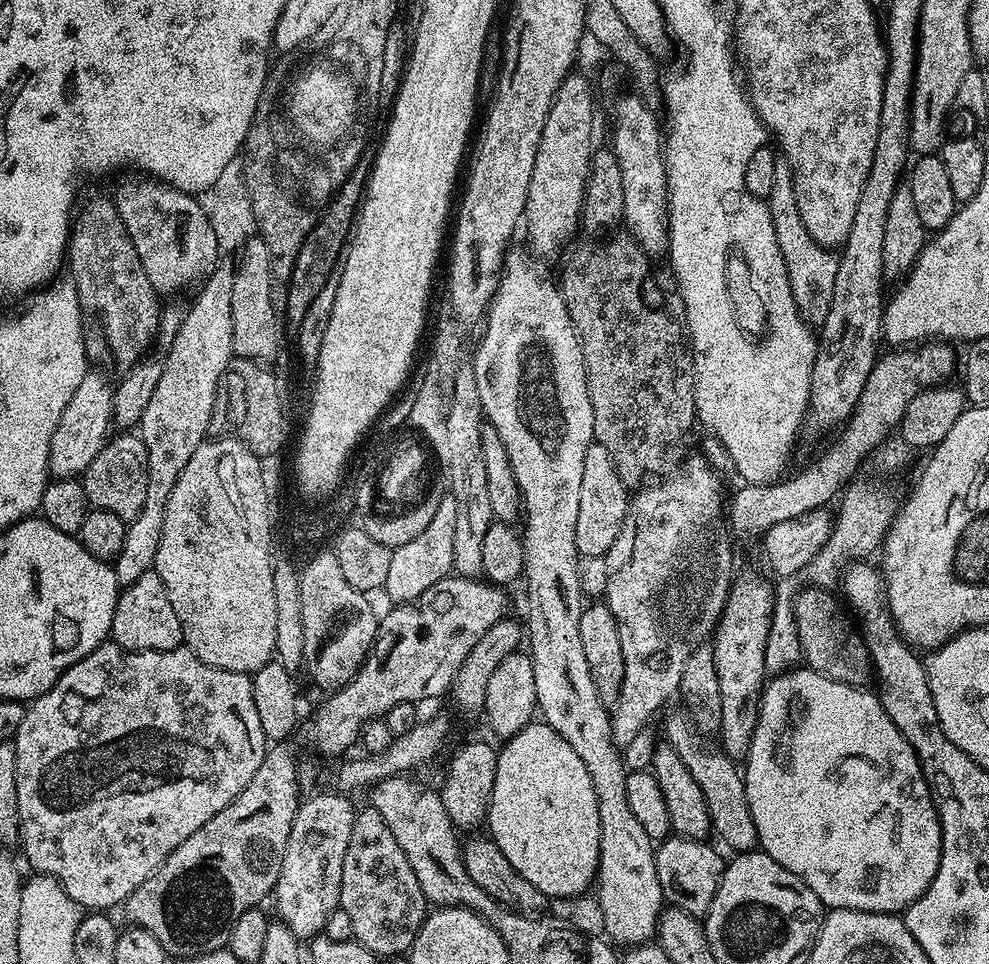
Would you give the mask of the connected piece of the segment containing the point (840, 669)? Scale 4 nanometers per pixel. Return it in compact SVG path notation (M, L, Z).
M804 586L795 597L795 614L799 623L803 663L813 672L822 674L834 682L867 689L874 680L872 656L845 605L831 595L833 593L829 589Z

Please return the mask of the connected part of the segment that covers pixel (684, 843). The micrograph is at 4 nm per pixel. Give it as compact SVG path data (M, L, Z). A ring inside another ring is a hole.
M672 834L667 840L659 841L656 848L658 882L662 886L665 901L671 907L686 910L697 918L703 917L710 902L714 902L726 863L725 857L720 857L710 845L702 840L688 840L685 836Z

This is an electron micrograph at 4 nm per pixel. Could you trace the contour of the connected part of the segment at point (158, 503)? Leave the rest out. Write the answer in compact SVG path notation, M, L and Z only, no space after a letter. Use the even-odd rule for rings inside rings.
M220 262L199 285L200 293L196 301L189 306L188 313L183 313L180 329L176 331L172 345L166 349L162 378L158 378L158 387L140 419L138 435L146 446L148 459L146 499L142 502L142 510L138 510L138 518L127 521L126 538L114 561L116 583L121 589L128 588L138 582L142 574L155 569L158 542L162 538L162 522L166 519L166 502L170 502L178 474L186 470L190 454L194 454L194 450L198 450L198 446L209 435L220 375L234 359L230 294L235 277L233 265Z

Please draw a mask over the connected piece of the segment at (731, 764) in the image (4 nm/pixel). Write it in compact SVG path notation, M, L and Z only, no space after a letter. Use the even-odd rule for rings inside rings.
M677 710L664 720L663 739L682 758L690 770L690 774L698 781L703 782L706 806L710 810L712 832L720 835L733 849L733 853L753 851L757 847L754 818L750 818L750 806L746 802L746 786L741 769L733 757L727 756L722 750L711 748L711 743L701 736L692 724L687 712ZM708 780L708 781L707 781Z

